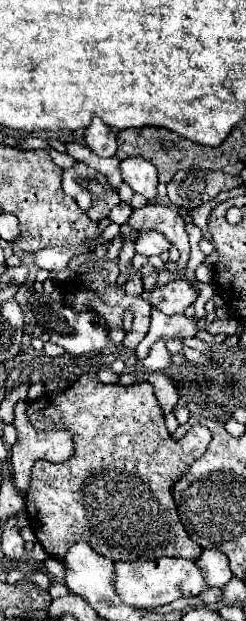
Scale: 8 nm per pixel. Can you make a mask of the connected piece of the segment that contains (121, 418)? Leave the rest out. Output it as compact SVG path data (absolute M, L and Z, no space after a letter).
M84 373L78 377L78 381L74 385L70 385L68 389L64 389L62 393L44 393L40 399L36 401L26 401L28 403L28 421L32 423L32 427L36 429L46 429L46 427L52 427L54 423L64 423L68 427L70 433L74 433L74 443L76 443L76 451L74 455L64 461L64 463L48 463L48 461L36 461L34 467L32 467L32 483L28 487L28 493L24 497L26 501L26 511L28 511L28 519L30 519L30 527L34 531L34 535L38 537L38 541L42 543L44 551L54 557L54 559L64 559L70 545L76 543L76 541L86 541L96 553L100 553L102 557L108 557L112 561L130 561L132 559L158 559L158 557L186 557L186 559L198 559L202 549L188 537L184 525L178 521L178 509L176 509L176 503L172 501L172 483L180 481L180 477L184 475L184 471L188 469L188 465L196 459L196 457L202 457L208 449L208 445L212 439L212 435L209 429L206 429L204 425L196 425L192 427L180 441L174 441L164 425L164 413L162 409L158 407L158 401L152 393L152 385L150 383L138 383L138 385L104 385L104 383L98 383L94 381L94 375L92 373Z

